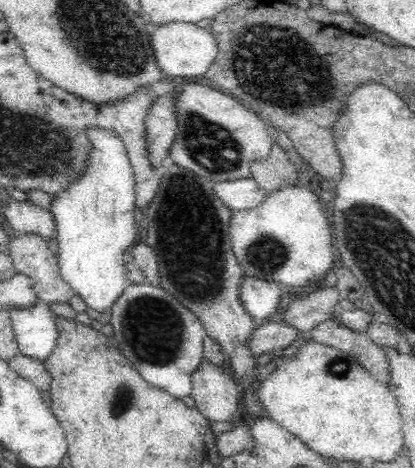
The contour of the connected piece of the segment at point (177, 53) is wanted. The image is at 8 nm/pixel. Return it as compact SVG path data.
M169 22L163 25L149 23L150 43L156 56L156 65L162 70L166 79L176 77L202 77L210 70L210 64L218 56L216 37L206 28L201 28L194 23Z

